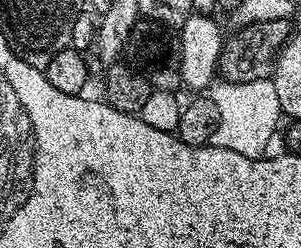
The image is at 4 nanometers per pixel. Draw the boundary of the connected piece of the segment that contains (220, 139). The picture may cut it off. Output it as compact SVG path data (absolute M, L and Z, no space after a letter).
M273 80L218 83L213 86L212 100L216 103L218 126L210 144L224 147L228 151L236 151L245 157L261 158L268 139L272 139L272 135L279 132L278 120L283 120L284 117L280 99L276 99Z

